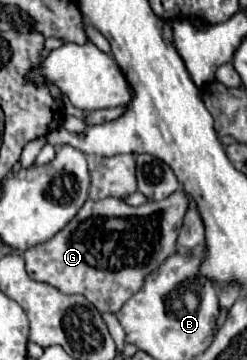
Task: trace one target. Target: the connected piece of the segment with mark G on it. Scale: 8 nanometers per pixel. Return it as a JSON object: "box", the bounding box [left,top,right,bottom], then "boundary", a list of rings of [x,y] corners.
{"box":[24,189,188,313],"boundary":[[[182,189],[172,193],[168,199],[146,201],[140,207],[130,207],[116,197],[100,201],[88,199],[82,205],[82,209],[74,215],[70,225],[62,229],[62,233],[56,233],[50,241],[24,251],[26,271],[34,281],[48,283],[60,289],[62,293],[84,295],[98,311],[116,313],[142,287],[144,277],[176,251],[176,237],[178,229],[182,227],[186,209],[188,209],[188,193],[184,193]]]}

